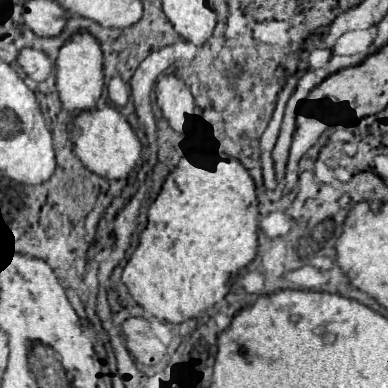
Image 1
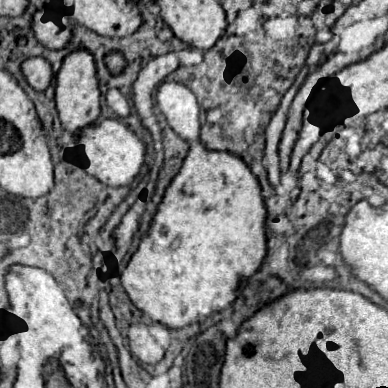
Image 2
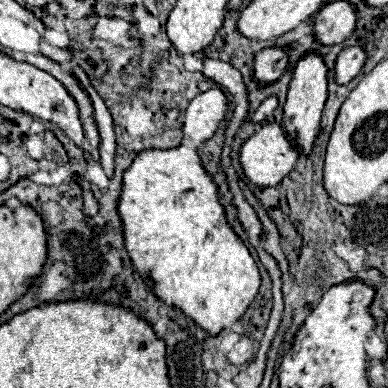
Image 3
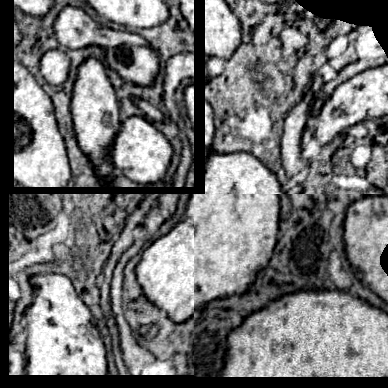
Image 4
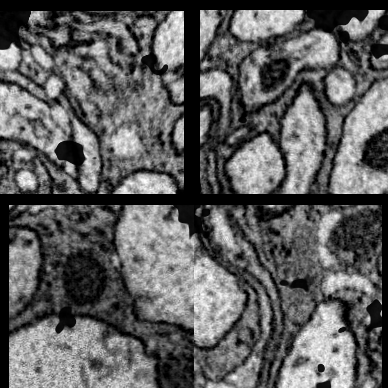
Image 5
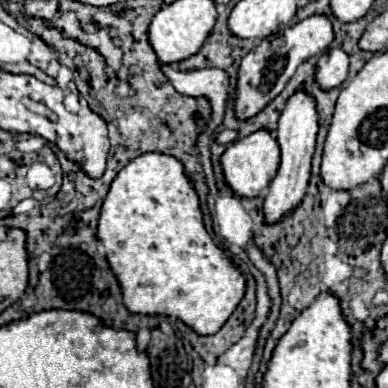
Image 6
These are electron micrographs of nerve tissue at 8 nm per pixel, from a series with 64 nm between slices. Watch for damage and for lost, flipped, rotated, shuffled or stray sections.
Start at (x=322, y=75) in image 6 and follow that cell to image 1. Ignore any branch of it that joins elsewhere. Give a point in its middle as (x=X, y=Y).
(x=36, y=64)

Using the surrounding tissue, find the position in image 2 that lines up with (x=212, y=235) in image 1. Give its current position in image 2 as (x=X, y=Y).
(x=213, y=239)

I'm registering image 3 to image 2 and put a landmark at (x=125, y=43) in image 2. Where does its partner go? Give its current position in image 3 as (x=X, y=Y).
(x=261, y=46)

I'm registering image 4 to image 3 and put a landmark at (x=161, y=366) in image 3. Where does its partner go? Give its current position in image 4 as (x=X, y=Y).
(x=227, y=350)

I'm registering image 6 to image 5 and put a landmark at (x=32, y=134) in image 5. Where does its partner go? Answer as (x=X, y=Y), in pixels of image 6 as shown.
(x=46, y=122)

